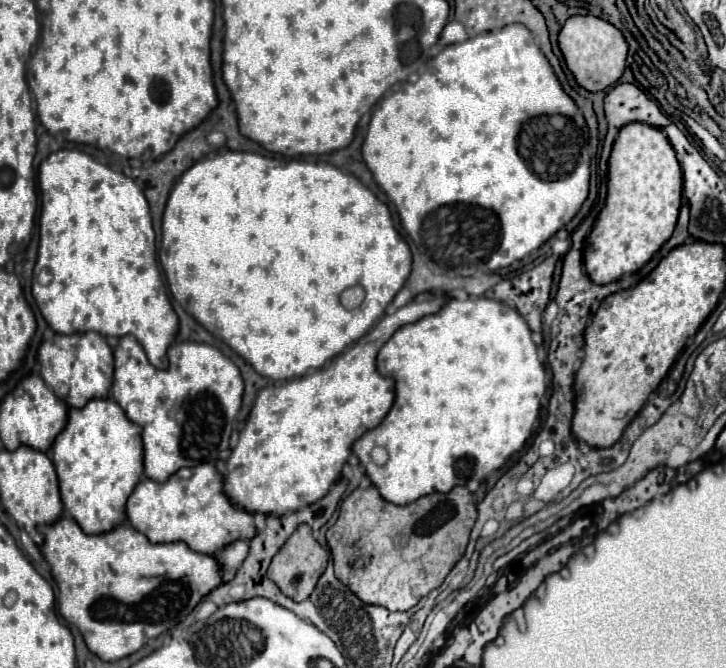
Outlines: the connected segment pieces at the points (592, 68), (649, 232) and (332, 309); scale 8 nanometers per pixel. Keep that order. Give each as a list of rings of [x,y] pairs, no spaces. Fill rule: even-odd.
[[[574,15],[566,19],[558,33],[558,45],[576,83],[586,91],[604,91],[606,87],[614,85],[626,69],[628,43],[624,41],[622,33],[604,19],[592,15]]]
[[[624,125],[614,141],[610,159],[608,159],[608,195],[606,203],[584,241],[582,261],[588,277],[598,283],[618,281],[624,273],[636,273],[642,265],[650,261],[650,257],[666,243],[674,231],[678,221],[678,211],[682,203],[682,169],[676,159],[676,153],[660,129],[652,125]]]
[[[222,151],[216,155],[208,155],[206,159],[194,163],[190,169],[182,173],[178,183],[172,187],[170,197],[166,201],[162,218],[162,238],[158,257],[161,269],[166,275],[168,287],[172,297],[184,307],[188,315],[192,315],[202,327],[206,327],[214,337],[224,341],[232,351],[236,351],[240,357],[244,357],[256,373],[270,377],[270,379],[294,379],[308,373],[308,369],[318,369],[332,357],[336,357],[340,351],[344,351],[350,343],[358,341],[364,333],[370,331],[370,327],[376,325],[376,321],[384,315],[386,307],[394,299],[394,295],[404,287],[412,255],[408,245],[402,241],[398,231],[394,229],[392,215],[388,207],[376,199],[376,195],[366,189],[354,175],[342,173],[338,167],[318,161],[280,161],[274,157],[264,157],[258,153],[248,151]],[[360,285],[366,291],[366,297],[360,307],[348,311],[340,305],[340,293],[346,287]]]

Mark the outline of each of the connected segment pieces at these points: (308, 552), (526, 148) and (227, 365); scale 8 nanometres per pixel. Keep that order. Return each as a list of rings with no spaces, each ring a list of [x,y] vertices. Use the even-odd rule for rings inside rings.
[[[304,523],[290,535],[290,539],[274,555],[274,559],[268,567],[268,577],[280,587],[280,591],[286,597],[290,597],[294,601],[304,601],[314,591],[314,585],[316,585],[318,577],[324,573],[326,563],[328,563],[328,551],[312,537],[312,529]]]
[[[508,25],[498,31],[488,31],[442,49],[430,61],[428,69],[420,75],[416,83],[398,85],[396,91],[386,95],[376,105],[362,145],[362,157],[368,169],[372,171],[374,181],[384,189],[388,199],[396,205],[402,227],[412,237],[418,251],[424,253],[428,259],[432,259],[436,265],[454,271],[462,271],[462,267],[468,267],[470,273],[486,271],[486,269],[496,271],[512,265],[514,261],[526,257],[542,243],[546,243],[558,229],[562,229],[578,213],[584,199],[588,197],[588,179],[590,179],[588,127],[584,123],[580,109],[560,87],[548,59],[534,43],[532,33],[524,25]]]
[[[124,335],[118,339],[114,349],[114,381],[112,381],[112,399],[124,409],[126,417],[142,427],[144,443],[144,475],[152,481],[166,481],[170,473],[176,473],[180,467],[190,467],[198,463],[214,463],[218,453],[228,449],[228,439],[232,433],[232,423],[242,405],[244,381],[238,367],[222,355],[216,347],[194,341],[180,341],[168,347],[168,369],[156,369],[146,359],[142,345],[134,335]]]

